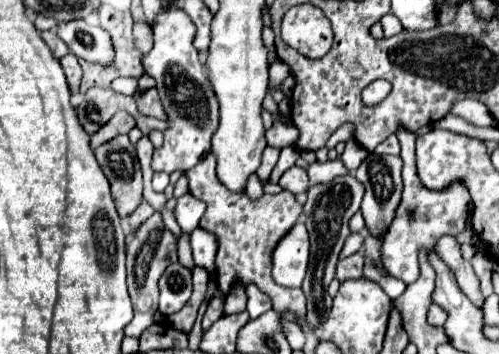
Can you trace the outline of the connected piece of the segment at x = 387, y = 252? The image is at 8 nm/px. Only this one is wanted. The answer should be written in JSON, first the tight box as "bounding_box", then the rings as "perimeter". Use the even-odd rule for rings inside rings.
{"bounding_box":[382,129,470,285],"perimeter":[[[398,129],[396,137],[402,145],[402,180],[403,192],[402,203],[396,211],[396,219],[392,221],[384,241],[382,241],[382,265],[386,267],[388,273],[392,273],[394,277],[402,279],[407,285],[416,281],[420,277],[420,269],[418,269],[418,249],[420,247],[434,247],[434,243],[442,237],[442,235],[458,235],[466,229],[466,219],[468,219],[468,203],[470,203],[470,195],[466,191],[466,187],[462,183],[454,183],[444,191],[428,191],[420,185],[416,168],[416,154],[414,141],[416,135],[406,131],[406,129]]]}

